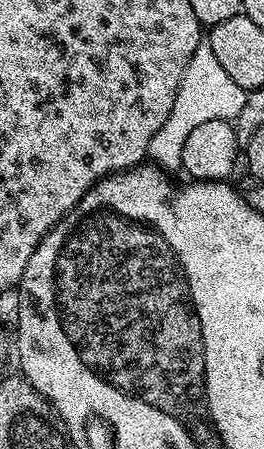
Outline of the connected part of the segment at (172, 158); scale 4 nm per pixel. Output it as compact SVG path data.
M202 42L192 55L188 69L184 69L184 77L180 81L176 101L172 101L172 113L168 121L164 121L164 125L160 125L160 133L152 137L149 162L163 172L177 172L182 166L184 141L188 141L188 136L207 121L234 121L244 107L247 94L245 89L236 85L236 81L232 81L232 77L228 77L220 61L216 61L216 53L212 53L209 42Z

